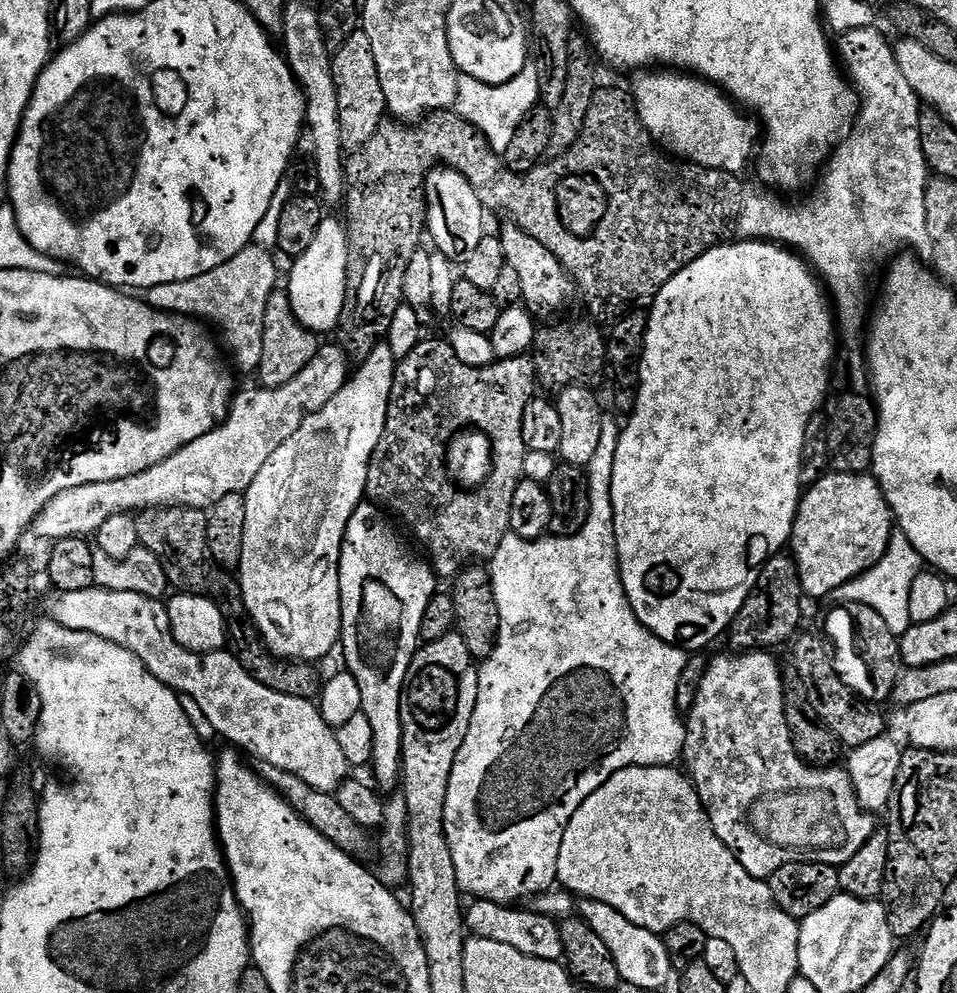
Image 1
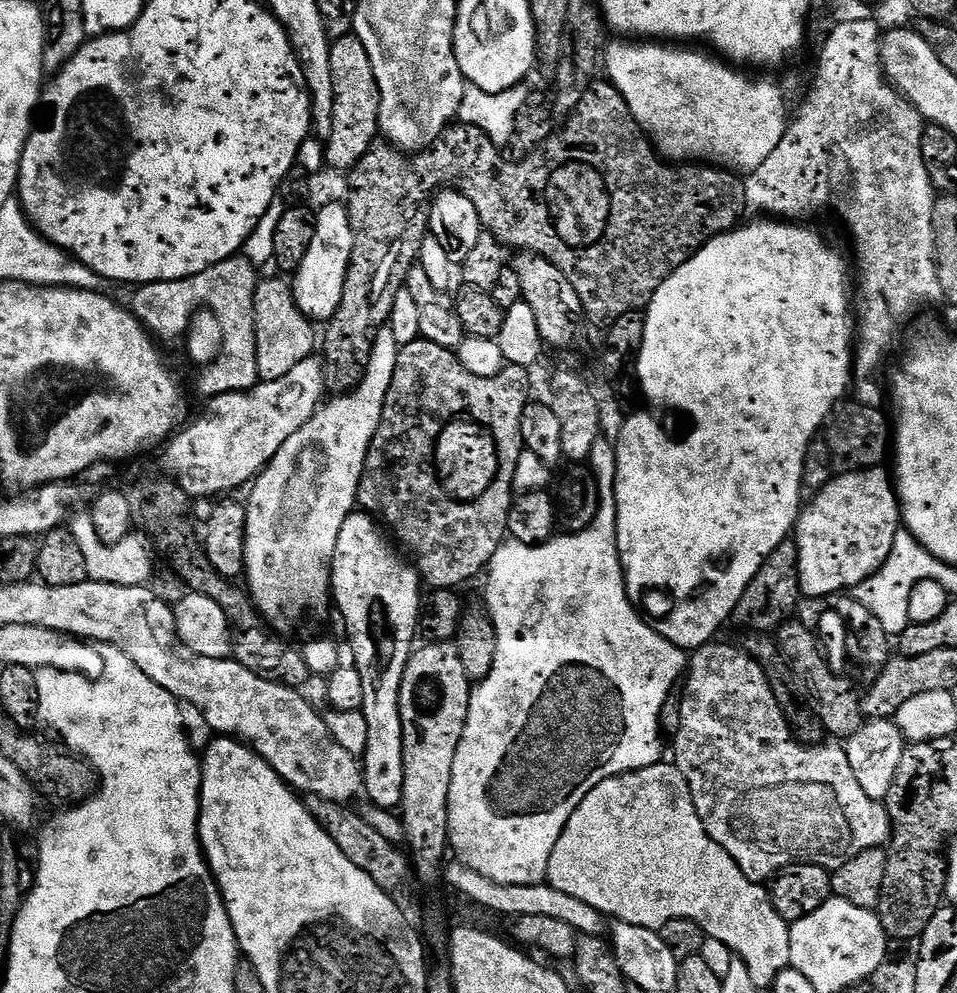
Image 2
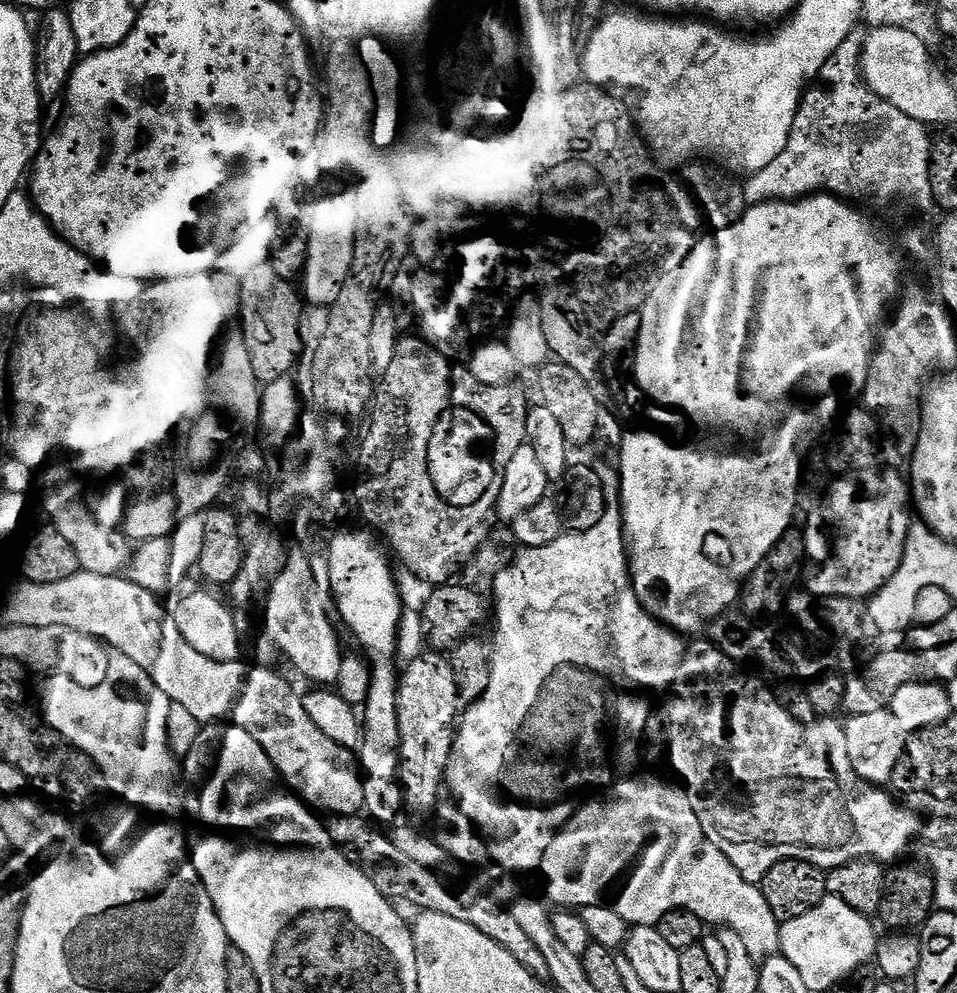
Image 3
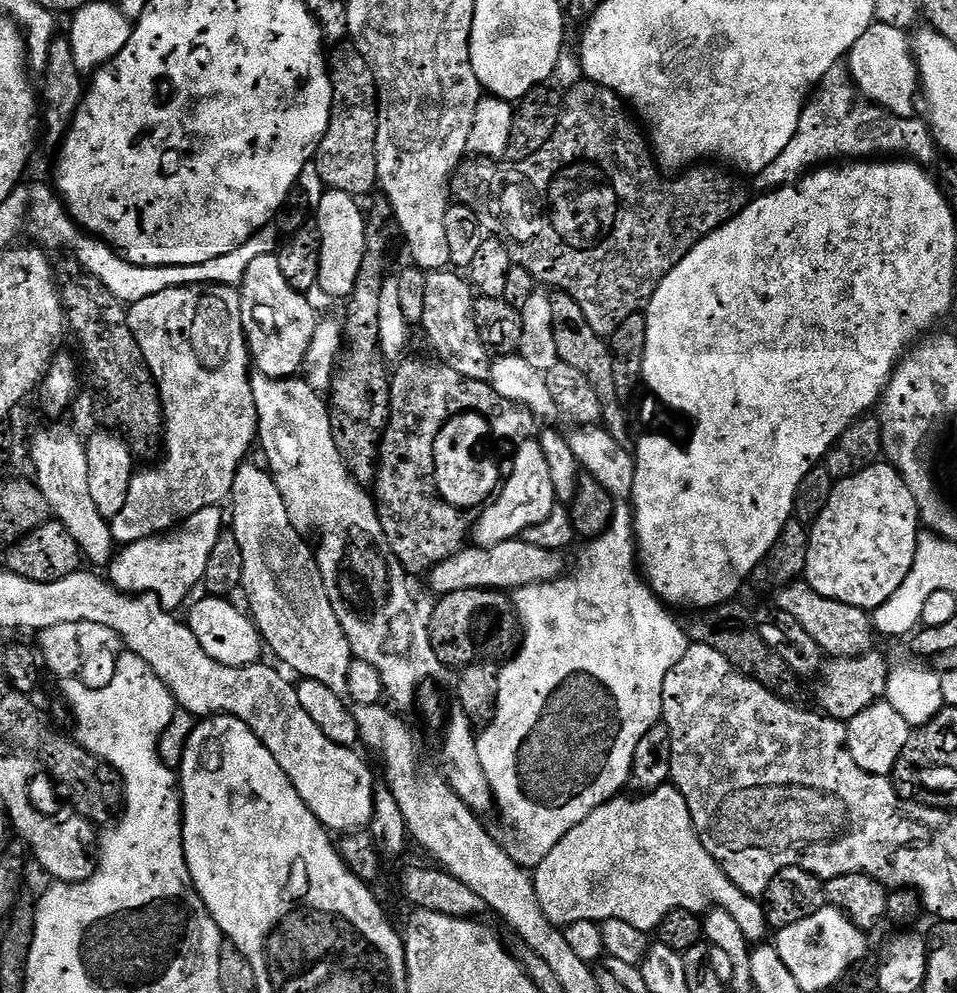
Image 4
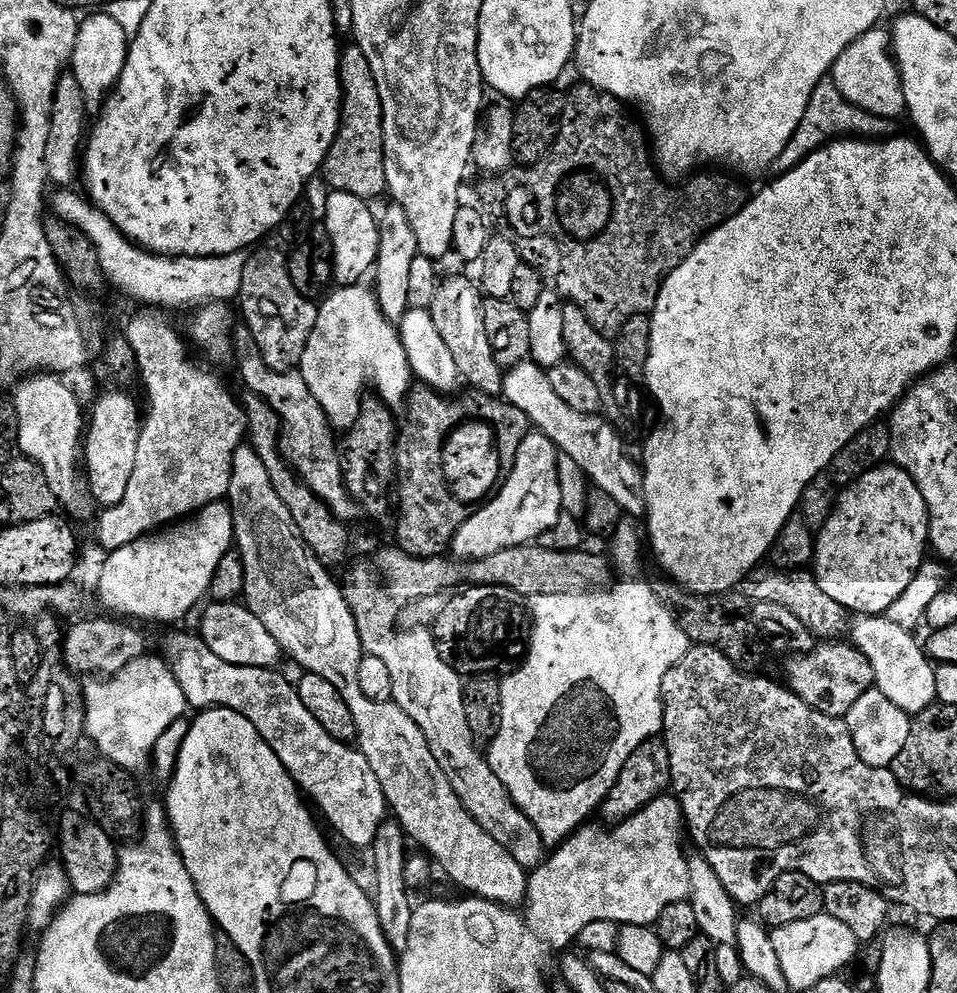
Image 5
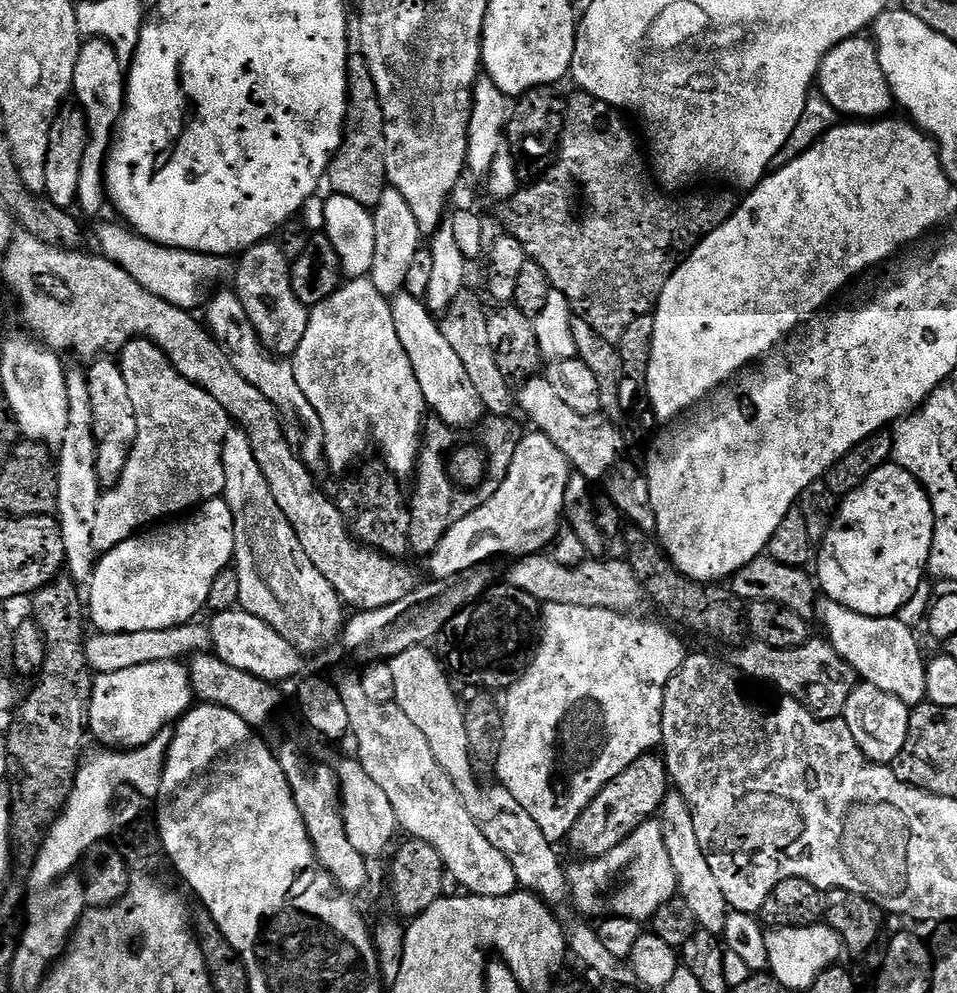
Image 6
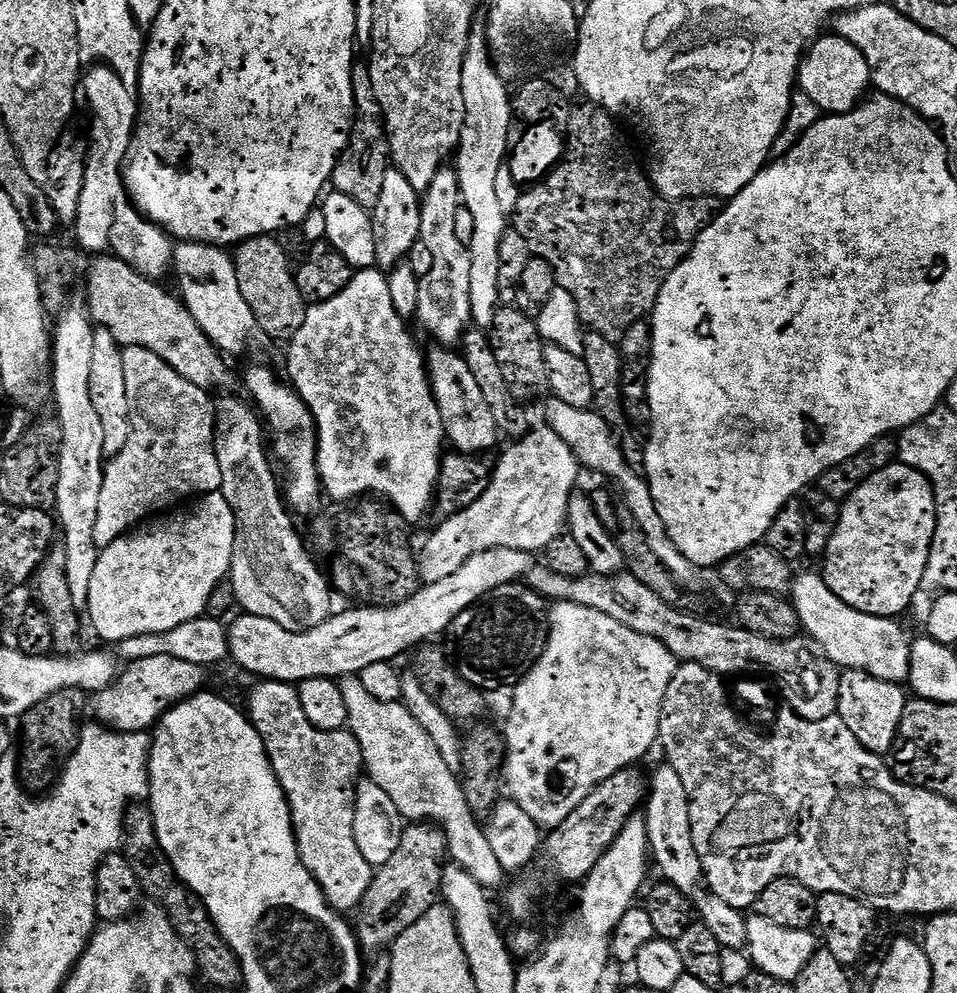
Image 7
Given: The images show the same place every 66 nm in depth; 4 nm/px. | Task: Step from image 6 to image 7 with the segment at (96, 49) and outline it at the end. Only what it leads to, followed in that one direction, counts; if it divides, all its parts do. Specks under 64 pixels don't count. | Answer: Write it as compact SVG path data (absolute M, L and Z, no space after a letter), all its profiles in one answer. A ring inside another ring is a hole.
M97 63L92 69L85 71L80 77L79 95L82 104L88 107L92 117L88 120L88 136L86 135L86 155L84 158L86 174L82 178L82 202L78 202L78 214L74 231L76 240L91 254L104 254L112 243L112 227L116 221L116 206L126 188L126 176L122 169L130 155L134 143L134 133L138 128L138 100L130 87L113 68Z

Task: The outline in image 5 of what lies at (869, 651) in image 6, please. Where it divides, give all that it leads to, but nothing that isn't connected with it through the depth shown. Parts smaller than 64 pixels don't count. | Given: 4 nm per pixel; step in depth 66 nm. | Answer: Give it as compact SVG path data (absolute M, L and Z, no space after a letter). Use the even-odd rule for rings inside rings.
M857 615L850 624L851 643L865 656L874 670L875 691L886 694L886 698L890 698L894 706L898 706L912 718L937 703L934 686L936 668L933 661L929 660L921 641L916 641L914 637L912 632L902 630L902 626L894 626L887 615Z

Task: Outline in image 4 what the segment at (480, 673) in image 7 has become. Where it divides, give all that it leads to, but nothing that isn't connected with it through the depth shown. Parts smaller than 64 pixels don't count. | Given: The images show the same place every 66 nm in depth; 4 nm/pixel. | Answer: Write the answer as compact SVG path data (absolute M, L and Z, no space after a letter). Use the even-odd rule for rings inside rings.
M495 588L454 590L439 597L435 602L436 609L433 610L432 617L430 615L427 617L426 623L430 642L434 646L434 654L438 654L438 662L442 662L445 669L459 670L471 664L504 662L517 651L518 617L515 608L512 607L511 599L503 591Z

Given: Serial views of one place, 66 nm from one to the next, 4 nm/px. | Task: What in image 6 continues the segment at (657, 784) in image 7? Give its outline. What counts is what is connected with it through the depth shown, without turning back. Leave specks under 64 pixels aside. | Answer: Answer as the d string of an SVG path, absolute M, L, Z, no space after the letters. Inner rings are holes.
M669 791L659 810L658 819L662 826L663 842L666 844L671 865L674 866L677 889L683 900L689 904L694 913L697 925L706 932L723 935L725 920L729 914L729 906L718 884L718 878L711 873L710 864L702 853L698 843L698 834L695 833L693 815L680 792Z

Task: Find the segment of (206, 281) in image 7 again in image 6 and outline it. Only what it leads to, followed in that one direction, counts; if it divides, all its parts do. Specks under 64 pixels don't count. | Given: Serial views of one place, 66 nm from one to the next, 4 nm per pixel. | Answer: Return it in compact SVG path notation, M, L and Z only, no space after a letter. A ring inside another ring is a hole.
M217 291L206 304L206 308L208 307L208 320L206 319L208 331L212 333L218 346L222 346L222 354L226 354L226 358L230 358L230 366L234 366L234 370L238 370L238 374L242 374L242 378L246 378L246 382L258 386L258 390L262 390L262 394L266 394L266 398L270 398L270 402L279 408L281 413L288 415L289 412L294 419L300 420L301 426L308 433L304 436L304 445L299 445L298 455L309 470L316 470L319 464L325 463L322 422L318 418L314 406L310 406L306 394L302 394L302 386L298 386L298 378L294 378L291 359L275 356L261 342L259 334L254 330L254 322L250 322L250 314L246 314L246 306L242 306L235 291L219 292Z

